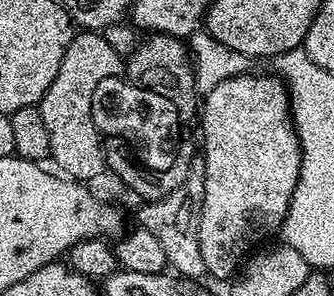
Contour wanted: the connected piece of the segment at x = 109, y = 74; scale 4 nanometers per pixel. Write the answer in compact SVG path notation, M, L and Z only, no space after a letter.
M100 32L73 33L70 44L64 50L58 76L54 76L54 84L46 88L42 100L38 103L42 112L42 121L46 124L46 132L50 132L50 158L53 163L56 161L55 169L81 184L91 183L91 178L98 177L106 170L104 143L92 119L94 88L98 88L98 80L115 78L122 70L122 54L120 58L119 52L104 37L105 35Z

